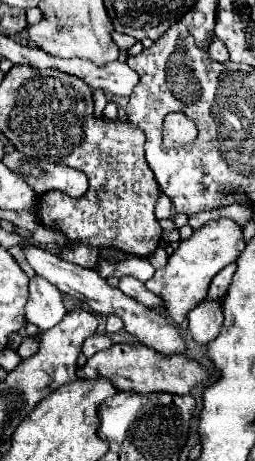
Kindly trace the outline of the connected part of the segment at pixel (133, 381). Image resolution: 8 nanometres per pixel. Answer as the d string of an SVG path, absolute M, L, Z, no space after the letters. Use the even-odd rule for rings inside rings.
M117 343L105 351L95 353L83 367L77 367L77 377L83 379L109 379L111 385L119 391L137 391L137 393L151 393L151 391L167 391L173 395L189 393L197 383L209 377L209 373L199 367L197 361L191 361L183 355L157 355L157 351L151 351L143 345L125 345Z

